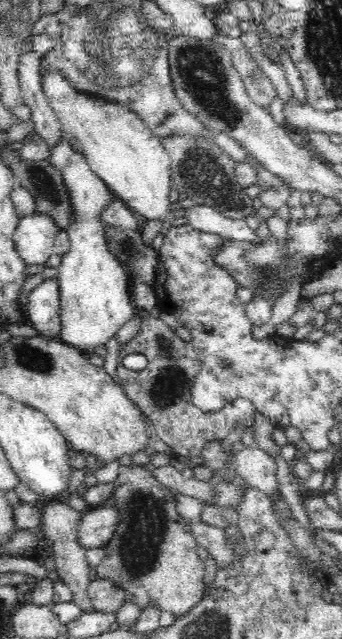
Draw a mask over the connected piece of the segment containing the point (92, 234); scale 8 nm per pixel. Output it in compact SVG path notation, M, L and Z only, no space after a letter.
M61 137L50 150L46 163L51 163L59 172L66 186L71 203L71 226L66 232L70 239L69 252L62 257L57 276L60 289L60 315L63 330L58 339L73 349L91 352L105 344L117 326L125 324L136 310L131 300L130 273L109 251L105 239L105 224L102 211L116 196L106 188L105 182L91 170L85 155L75 151L69 138Z

